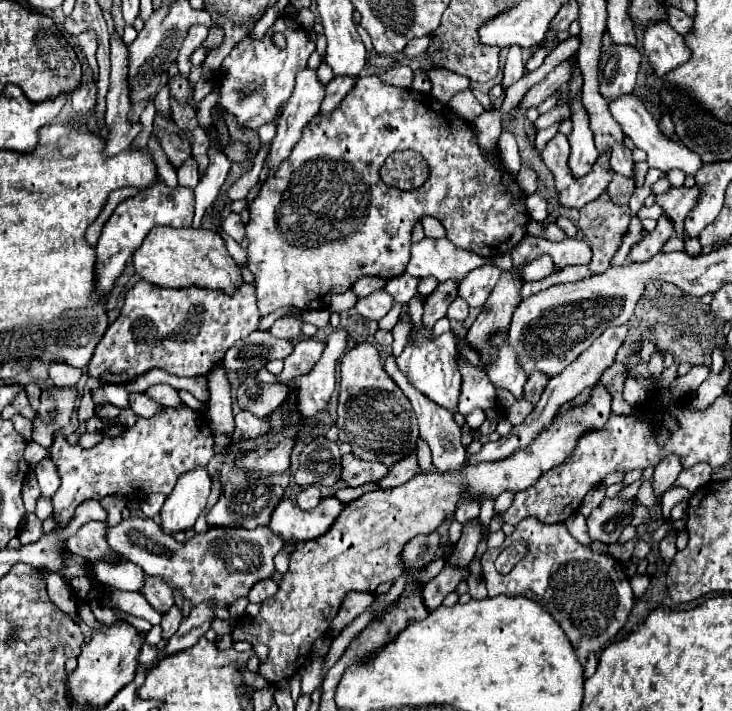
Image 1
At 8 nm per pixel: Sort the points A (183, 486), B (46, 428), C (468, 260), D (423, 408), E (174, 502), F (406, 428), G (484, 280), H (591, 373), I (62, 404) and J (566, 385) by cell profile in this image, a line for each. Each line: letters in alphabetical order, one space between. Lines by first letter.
A E
B I
C
D
F
G
H J

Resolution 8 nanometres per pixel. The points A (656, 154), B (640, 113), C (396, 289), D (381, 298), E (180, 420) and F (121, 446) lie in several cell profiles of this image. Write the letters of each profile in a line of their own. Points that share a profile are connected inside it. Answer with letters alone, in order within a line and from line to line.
A B
C
D
E F

